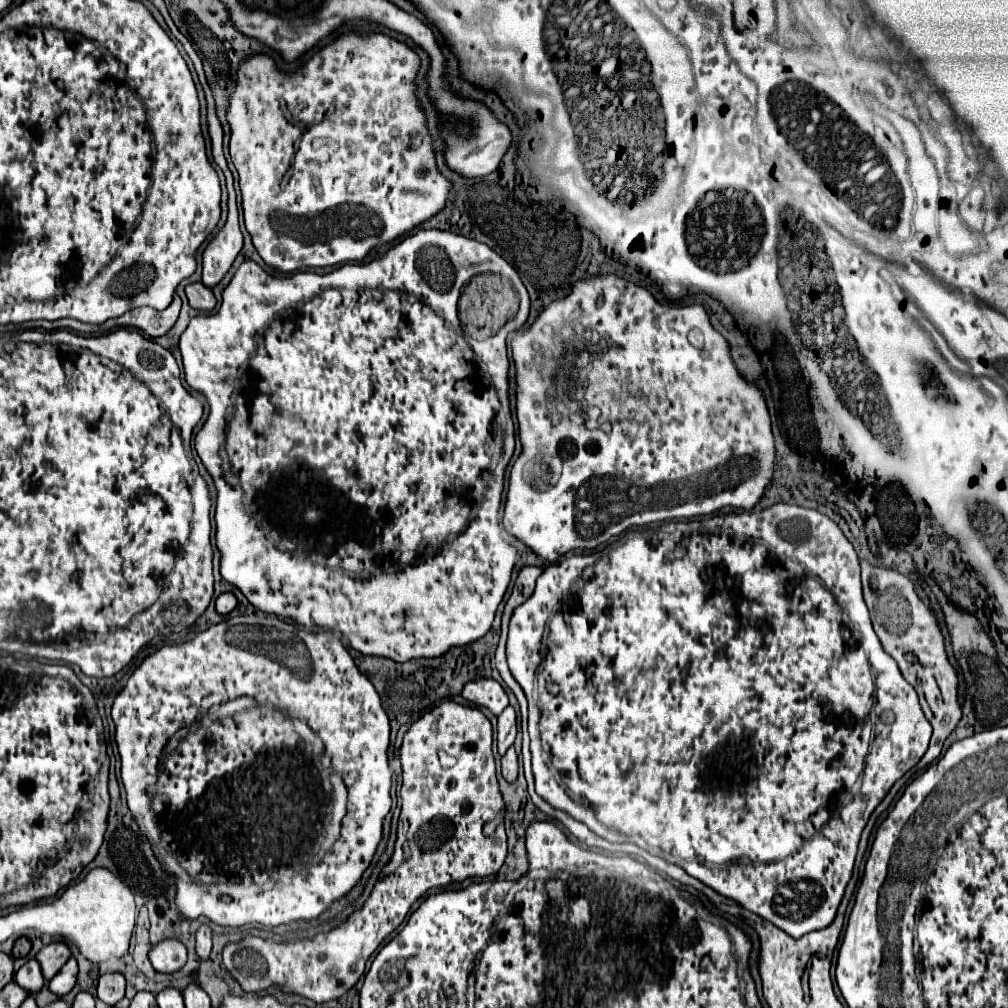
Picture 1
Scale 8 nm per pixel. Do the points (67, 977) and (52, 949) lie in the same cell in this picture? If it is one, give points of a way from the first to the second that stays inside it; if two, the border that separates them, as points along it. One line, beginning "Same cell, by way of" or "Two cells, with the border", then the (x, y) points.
Two cells, with the border (47, 982), (53, 979), (53, 977), (61, 970), (61, 967), (63, 967), (63, 965), (65, 965), (65, 963), (67, 963), (67, 961), (72, 956)

